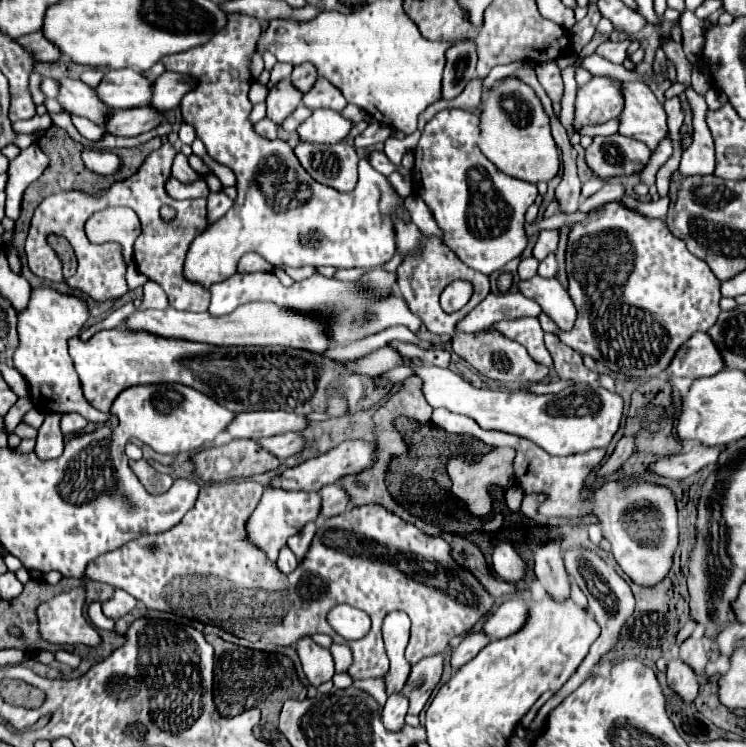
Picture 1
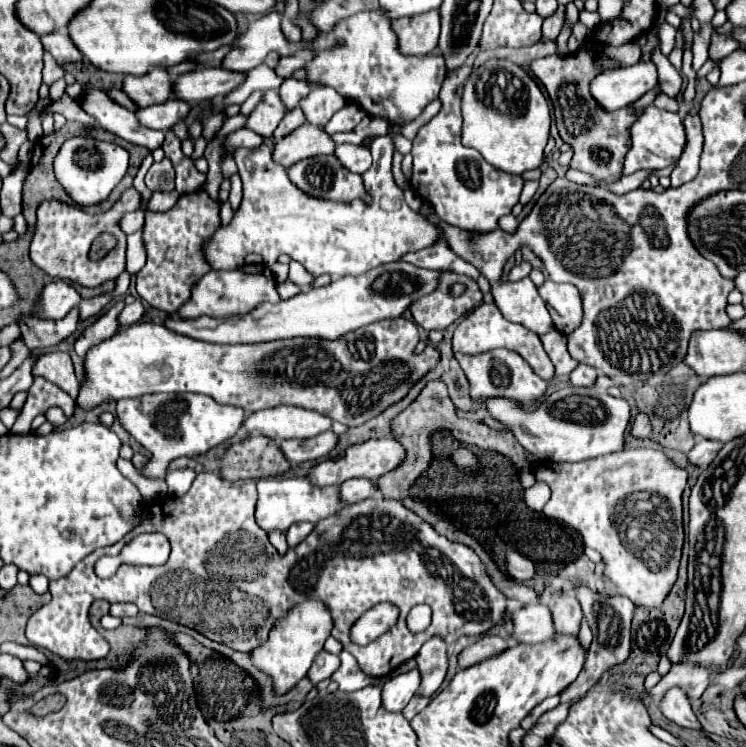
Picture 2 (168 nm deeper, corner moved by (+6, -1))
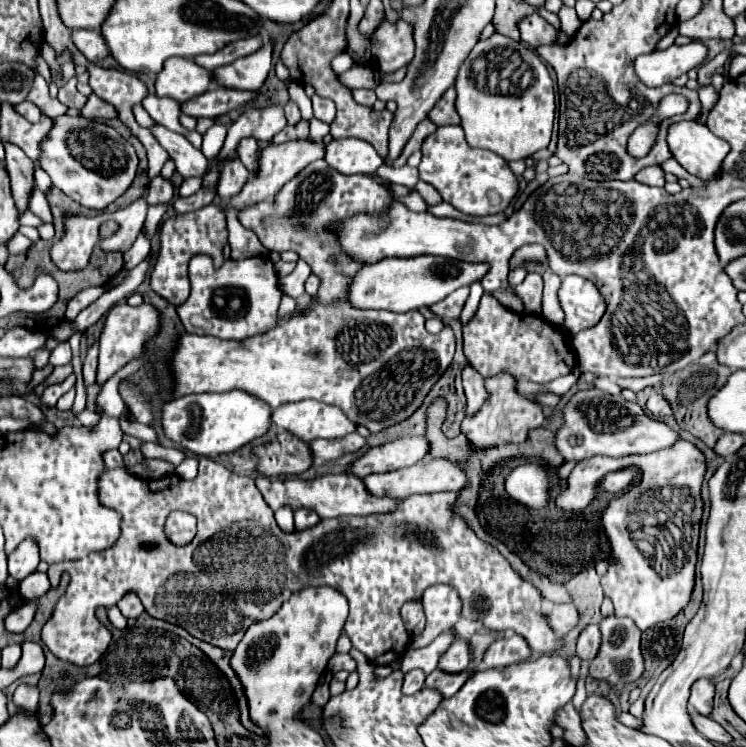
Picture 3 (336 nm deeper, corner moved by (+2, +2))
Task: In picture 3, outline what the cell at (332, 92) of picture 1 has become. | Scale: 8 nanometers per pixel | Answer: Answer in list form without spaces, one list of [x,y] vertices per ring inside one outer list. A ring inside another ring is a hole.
[[[313,95],[313,113],[315,113],[315,119],[323,121],[323,123],[333,123],[335,119],[335,103],[331,99],[325,99],[325,97],[319,97],[319,95]]]

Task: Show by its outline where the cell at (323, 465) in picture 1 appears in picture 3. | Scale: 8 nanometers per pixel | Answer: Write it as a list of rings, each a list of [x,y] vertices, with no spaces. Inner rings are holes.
[[[403,437],[381,447],[371,447],[351,465],[351,471],[359,477],[367,477],[369,473],[387,473],[415,465],[427,453],[429,441],[425,437]]]

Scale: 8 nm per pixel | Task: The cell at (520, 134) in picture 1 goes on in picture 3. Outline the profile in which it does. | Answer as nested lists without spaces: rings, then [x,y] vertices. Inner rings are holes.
[[[495,33],[489,39],[479,41],[461,65],[459,75],[455,79],[455,89],[457,89],[455,109],[461,117],[461,127],[471,147],[489,149],[503,157],[505,161],[517,161],[549,145],[555,119],[553,81],[547,71],[547,65],[541,61],[537,51],[525,45],[523,41],[513,41],[501,33]]]

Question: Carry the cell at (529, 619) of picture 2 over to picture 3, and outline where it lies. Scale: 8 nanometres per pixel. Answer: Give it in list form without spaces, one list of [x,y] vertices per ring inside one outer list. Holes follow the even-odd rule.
[[[573,603],[555,605],[547,615],[549,615],[549,625],[553,625],[553,629],[559,635],[567,635],[579,623],[579,611]]]

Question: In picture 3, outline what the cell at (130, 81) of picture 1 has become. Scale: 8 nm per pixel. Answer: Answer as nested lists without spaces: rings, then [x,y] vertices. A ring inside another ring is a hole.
[[[171,57],[165,61],[165,69],[157,75],[155,87],[159,97],[171,97],[185,103],[209,91],[213,83],[213,71],[197,65],[193,59]]]

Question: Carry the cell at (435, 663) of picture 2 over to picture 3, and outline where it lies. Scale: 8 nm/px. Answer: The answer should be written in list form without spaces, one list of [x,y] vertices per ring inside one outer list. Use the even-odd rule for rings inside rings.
[[[457,637],[457,641],[449,647],[445,657],[439,661],[439,669],[449,671],[449,673],[459,673],[469,665],[469,649],[465,645],[463,637]]]

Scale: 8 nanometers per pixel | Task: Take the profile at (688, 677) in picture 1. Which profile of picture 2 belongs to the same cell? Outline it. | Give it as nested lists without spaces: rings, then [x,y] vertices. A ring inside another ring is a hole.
[[[669,688],[663,694],[663,698],[659,702],[659,708],[661,708],[663,716],[667,716],[669,720],[673,720],[679,726],[701,728],[695,714],[693,714],[693,710],[691,710],[689,698],[687,698],[685,690],[681,690],[681,688]]]

